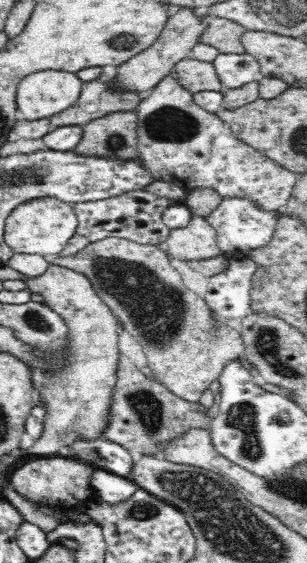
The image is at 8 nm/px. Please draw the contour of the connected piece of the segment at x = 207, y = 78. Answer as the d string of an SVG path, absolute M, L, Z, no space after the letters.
M188 57L177 62L174 67L179 83L196 94L202 91L224 93L227 89L221 84L216 68L211 62L202 62Z

